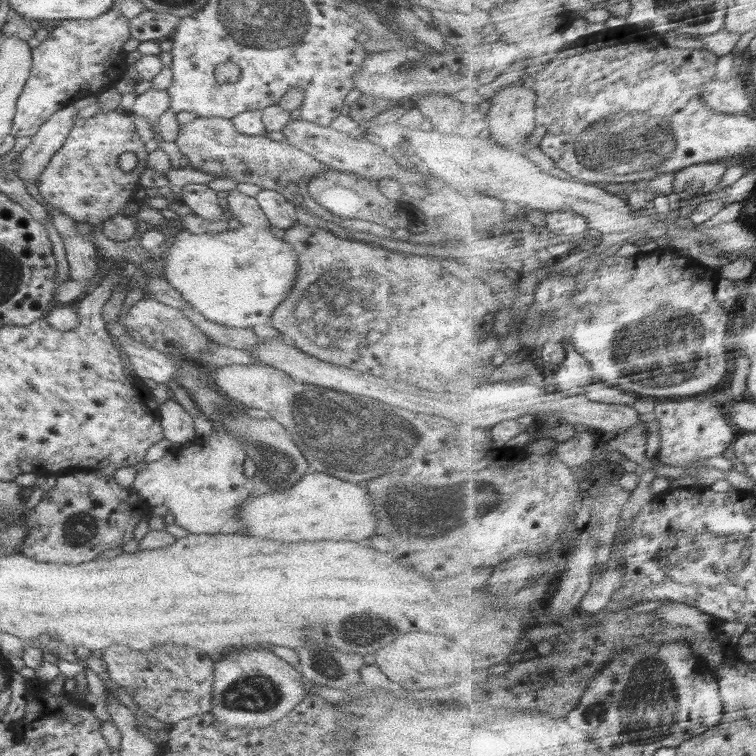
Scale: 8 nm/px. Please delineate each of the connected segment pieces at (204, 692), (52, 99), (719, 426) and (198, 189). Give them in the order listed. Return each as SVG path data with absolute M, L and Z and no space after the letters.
M114 643L103 651L110 681L122 687L140 709L146 711L170 727L180 721L212 711L212 682L215 665L212 659L192 658L192 652L180 650L174 655L164 650L152 648L150 652L140 652L128 645Z
M117 4L108 12L93 19L61 20L51 24L49 35L44 38L44 45L31 49L32 68L29 79L23 86L21 96L17 100L17 109L13 118L11 135L32 136L38 132L55 112L65 106L72 105L75 100L100 94L102 90L114 86L125 76L127 53L123 50L124 43L131 38L129 19L117 8Z
M694 396L690 400L660 401L655 410L661 429L662 447L658 457L666 464L688 468L696 460L722 456L738 439L732 421L712 396Z
M187 184L183 186L183 204L189 206L193 214L204 220L224 220L222 208L218 203L217 192L210 189L207 184Z

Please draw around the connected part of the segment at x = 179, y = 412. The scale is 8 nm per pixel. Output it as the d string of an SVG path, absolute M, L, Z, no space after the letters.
M174 399L159 406L159 419L164 438L174 446L188 447L197 439L193 418Z

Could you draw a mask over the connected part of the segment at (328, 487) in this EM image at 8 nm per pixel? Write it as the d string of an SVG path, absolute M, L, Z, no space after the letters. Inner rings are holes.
M308 472L296 485L283 490L270 490L254 495L239 506L239 517L243 520L246 536L276 540L282 544L292 542L314 542L314 540L352 540L368 542L377 527L377 516L372 512L373 504L366 490L354 486L354 482L344 481L340 477L328 476L322 472Z

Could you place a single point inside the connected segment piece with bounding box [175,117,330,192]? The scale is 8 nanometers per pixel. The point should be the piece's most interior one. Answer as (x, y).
(212, 144)

